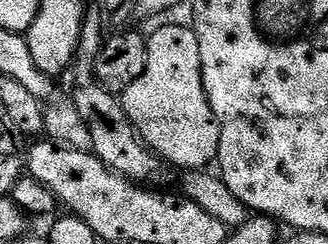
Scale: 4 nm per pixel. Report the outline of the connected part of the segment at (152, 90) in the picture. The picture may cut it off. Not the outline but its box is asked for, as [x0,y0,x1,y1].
[122,24,220,170]

